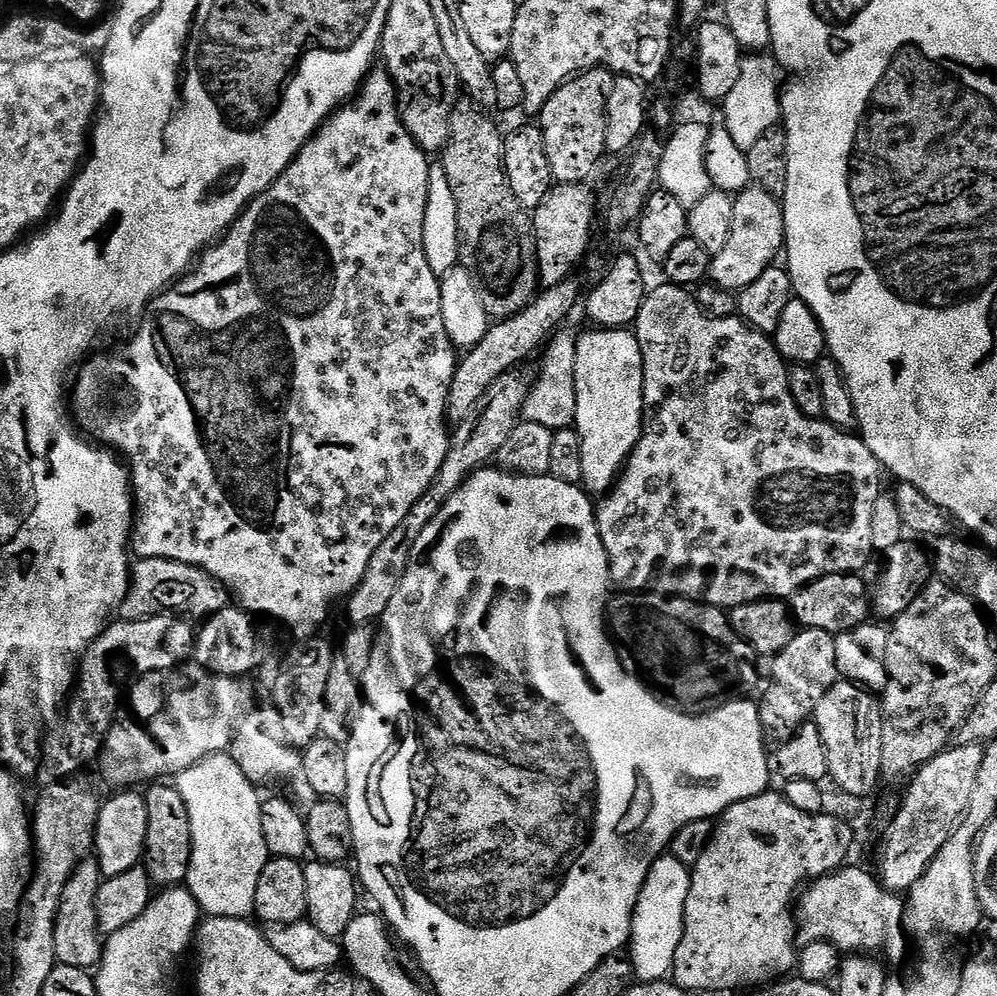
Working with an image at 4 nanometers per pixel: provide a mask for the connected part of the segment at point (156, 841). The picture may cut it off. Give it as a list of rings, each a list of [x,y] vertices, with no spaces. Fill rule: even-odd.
[[[172,782],[153,783],[147,791],[143,793],[148,807],[148,829],[144,851],[147,863],[150,862],[152,865],[147,865],[146,875],[153,885],[183,885],[191,858],[190,816],[186,814],[186,804],[182,802],[182,794],[178,794],[176,785]]]

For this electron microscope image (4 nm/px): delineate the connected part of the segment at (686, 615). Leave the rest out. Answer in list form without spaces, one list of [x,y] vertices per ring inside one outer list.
[[[621,591],[620,596],[613,595],[606,604],[606,624],[610,629],[611,639],[614,641],[616,657],[620,659],[620,663],[624,668],[637,677],[641,684],[647,688],[649,694],[654,698],[658,698],[666,707],[672,708],[675,712],[682,712],[686,716],[703,716],[705,712],[729,701],[737,698],[747,697],[748,692],[752,692],[759,682],[760,676],[756,673],[756,663],[758,657],[756,651],[736,633],[732,625],[729,613],[723,608],[714,608],[710,604],[697,602],[695,600],[685,600],[679,596],[666,596],[658,592],[626,592]]]

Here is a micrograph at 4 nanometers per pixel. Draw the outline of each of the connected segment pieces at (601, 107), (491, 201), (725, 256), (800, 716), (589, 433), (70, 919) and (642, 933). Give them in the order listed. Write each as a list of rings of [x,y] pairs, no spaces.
[[[592,68],[564,81],[546,102],[538,117],[538,127],[544,135],[546,158],[550,162],[553,181],[561,184],[587,181],[600,155],[605,155],[606,102],[610,98],[610,90],[614,90],[615,81],[616,76],[607,68]]]
[[[468,98],[457,99],[450,118],[450,134],[444,143],[442,167],[450,190],[454,190],[454,202],[458,202],[459,267],[472,273],[479,289],[480,301],[486,314],[493,321],[508,320],[532,303],[538,295],[540,265],[536,251],[536,237],[532,235],[532,218],[529,209],[518,202],[504,173],[504,142],[489,113]]]
[[[749,186],[735,193],[734,222],[730,222],[730,239],[721,252],[712,256],[711,283],[728,292],[739,294],[755,282],[767,268],[777,263],[776,255],[784,252],[784,210],[773,193],[759,186]]]
[[[800,628],[796,636],[771,661],[772,681],[764,692],[764,697],[758,700],[760,710],[760,725],[764,727],[773,741],[783,742],[791,738],[802,724],[813,719],[816,704],[841,679],[838,670],[838,654],[834,650],[836,636],[826,630]]]
[[[599,326],[591,330],[593,332],[581,331],[576,338],[574,378],[578,406],[574,427],[582,442],[582,487],[589,494],[607,494],[624,471],[628,455],[634,450],[640,440],[640,433],[644,430],[644,363],[635,331]]]
[[[96,859],[83,860],[70,874],[66,890],[62,890],[62,902],[58,906],[58,918],[54,926],[54,954],[59,963],[66,966],[95,969],[102,955],[102,936],[100,940],[100,920],[96,917],[102,877],[100,864]]]
[[[671,854],[659,856],[650,866],[648,881],[640,891],[640,903],[632,915],[630,959],[633,973],[640,980],[664,978],[671,973],[672,960],[678,954],[678,942],[684,929],[684,907],[688,897],[689,865],[680,864]]]

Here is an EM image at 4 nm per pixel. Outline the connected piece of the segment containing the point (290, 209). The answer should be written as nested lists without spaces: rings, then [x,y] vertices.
[[[372,70],[372,71],[369,71],[369,73],[368,73],[368,75],[367,75],[367,77],[366,77],[366,79],[365,79],[365,81],[364,81],[364,83],[363,83],[363,84],[361,84],[361,85],[360,85],[360,87],[359,87],[359,89],[358,89],[358,91],[357,91],[357,93],[356,93],[356,95],[355,95],[355,97],[354,97],[354,102],[348,102],[348,103],[345,103],[345,104],[344,104],[344,105],[343,105],[343,106],[341,106],[341,107],[339,107],[339,108],[337,108],[337,109],[336,109],[336,111],[335,111],[335,112],[333,112],[333,113],[332,113],[332,115],[331,115],[331,116],[329,116],[329,117],[328,117],[328,119],[327,119],[327,120],[325,120],[325,121],[324,121],[324,124],[323,124],[323,126],[321,126],[321,128],[319,128],[319,130],[318,130],[318,131],[317,131],[317,132],[316,132],[316,133],[314,133],[314,135],[312,135],[312,137],[311,137],[311,138],[310,138],[310,139],[309,139],[309,140],[308,140],[308,141],[306,141],[306,143],[305,143],[305,144],[304,144],[304,145],[303,145],[303,146],[302,146],[302,150],[301,150],[301,151],[300,151],[300,153],[299,153],[299,154],[297,154],[297,155],[296,155],[296,156],[295,156],[295,157],[294,157],[294,158],[293,158],[293,160],[292,160],[292,161],[291,161],[291,162],[290,162],[290,166],[286,166],[286,170],[285,170],[285,171],[284,171],[284,173],[282,173],[282,175],[281,175],[281,176],[280,176],[280,177],[278,177],[278,179],[277,179],[277,180],[276,180],[276,181],[274,181],[274,182],[273,182],[273,184],[271,184],[271,185],[270,185],[270,187],[268,187],[268,188],[267,188],[267,190],[265,190],[265,192],[263,192],[263,193],[262,193],[262,194],[258,194],[258,195],[257,195],[257,196],[256,196],[256,197],[254,197],[254,199],[252,199],[252,200],[251,200],[251,202],[250,202],[250,203],[249,203],[249,204],[248,204],[248,207],[247,207],[247,208],[245,208],[245,209],[244,209],[244,211],[243,211],[243,212],[241,212],[241,214],[240,214],[240,217],[239,217],[239,218],[237,218],[237,220],[235,220],[235,221],[234,221],[234,222],[233,222],[233,223],[232,223],[232,225],[230,225],[230,227],[229,227],[229,228],[228,228],[228,230],[227,230],[227,232],[225,232],[225,233],[224,233],[224,235],[223,235],[223,236],[221,236],[221,237],[220,237],[220,239],[219,239],[219,240],[217,240],[217,241],[216,241],[216,243],[215,243],[215,244],[213,244],[213,245],[211,245],[211,246],[209,246],[209,247],[207,247],[207,248],[205,248],[205,249],[204,249],[204,251],[203,251],[203,253],[202,253],[202,255],[201,255],[201,256],[200,256],[200,257],[199,257],[199,259],[197,259],[197,261],[196,261],[196,263],[195,263],[195,265],[194,265],[194,270],[192,270],[192,271],[189,271],[189,272],[188,272],[188,273],[187,273],[187,275],[185,275],[185,276],[184,276],[184,277],[183,277],[183,280],[182,280],[182,284],[185,284],[185,286],[186,286],[186,287],[188,287],[188,288],[189,288],[189,290],[190,290],[190,291],[192,291],[192,292],[172,292],[172,291],[176,291],[176,290],[165,290],[165,291],[163,291],[163,292],[161,292],[161,293],[160,293],[160,295],[159,295],[159,296],[157,296],[157,297],[156,297],[156,299],[155,299],[155,301],[154,301],[154,309],[155,309],[155,308],[156,308],[156,320],[148,320],[148,321],[146,321],[146,322],[145,322],[145,324],[144,324],[144,325],[142,325],[142,326],[141,326],[141,328],[140,328],[140,329],[138,329],[138,330],[137,330],[137,332],[136,332],[136,333],[134,333],[134,334],[133,334],[133,336],[132,336],[132,340],[128,340],[128,341],[126,341],[126,342],[125,342],[125,344],[124,344],[124,345],[122,345],[122,346],[121,346],[121,348],[120,348],[120,349],[118,349],[118,350],[117,350],[117,352],[104,352],[104,353],[102,353],[102,354],[101,354],[101,356],[96,356],[96,355],[93,355],[93,356],[92,356],[92,357],[91,357],[91,358],[88,358],[88,359],[85,359],[85,360],[84,360],[84,361],[83,361],[83,363],[81,363],[81,364],[80,364],[80,365],[79,365],[79,368],[78,368],[78,371],[80,371],[80,373],[78,373],[78,374],[77,374],[77,376],[76,376],[76,385],[74,385],[74,386],[73,386],[73,388],[72,388],[72,385],[71,385],[71,388],[70,388],[70,412],[71,412],[71,415],[72,415],[72,416],[73,416],[73,417],[74,417],[74,424],[75,424],[75,427],[76,427],[76,428],[77,428],[77,429],[79,429],[79,431],[80,431],[80,432],[81,432],[81,433],[83,433],[83,435],[84,435],[84,436],[85,436],[85,437],[88,437],[88,438],[91,438],[91,439],[92,439],[92,440],[93,440],[93,441],[95,441],[95,443],[96,443],[96,444],[97,444],[97,445],[100,445],[100,446],[103,446],[103,447],[105,447],[105,448],[107,448],[107,449],[109,449],[109,450],[111,450],[111,451],[112,451],[112,452],[113,452],[113,453],[116,453],[116,454],[119,454],[119,455],[120,455],[120,456],[121,456],[121,457],[123,457],[123,459],[124,459],[124,460],[125,460],[125,461],[126,461],[126,464],[127,464],[127,467],[128,467],[128,468],[129,468],[129,469],[130,469],[130,487],[131,487],[131,490],[132,490],[132,494],[133,494],[133,497],[134,497],[134,523],[133,523],[133,526],[132,526],[132,535],[131,535],[131,537],[130,537],[130,548],[131,548],[131,551],[132,551],[132,552],[133,552],[133,553],[135,553],[135,555],[136,555],[136,556],[137,556],[137,557],[139,557],[139,559],[141,559],[141,560],[145,560],[145,559],[146,559],[146,558],[166,558],[166,559],[167,559],[167,560],[173,560],[173,561],[174,561],[174,562],[182,562],[182,563],[183,563],[183,564],[189,564],[189,565],[190,565],[190,566],[198,566],[198,567],[199,567],[199,568],[201,568],[201,569],[202,569],[202,570],[206,570],[206,574],[210,574],[210,575],[211,575],[211,576],[212,576],[212,577],[214,577],[214,578],[215,578],[215,580],[216,580],[216,581],[217,581],[217,582],[218,582],[218,583],[220,583],[220,586],[221,586],[221,588],[223,588],[223,589],[224,589],[224,591],[225,591],[225,592],[227,592],[227,593],[228,593],[228,595],[229,595],[229,597],[231,597],[231,599],[232,599],[232,600],[233,600],[233,601],[235,601],[235,603],[236,603],[236,604],[237,604],[237,605],[239,605],[239,607],[241,607],[241,608],[243,608],[243,609],[244,609],[244,611],[246,611],[246,612],[250,612],[250,613],[252,613],[252,615],[253,615],[253,617],[256,617],[256,618],[261,618],[261,617],[260,617],[260,616],[269,616],[269,618],[270,618],[270,619],[272,619],[272,620],[277,620],[277,622],[278,622],[278,623],[280,623],[280,624],[285,624],[285,626],[286,626],[286,627],[288,627],[288,628],[289,628],[289,630],[290,630],[290,631],[292,631],[292,632],[297,632],[297,633],[296,633],[296,634],[295,634],[295,635],[296,635],[296,636],[297,636],[297,637],[300,637],[300,638],[308,638],[308,637],[311,637],[311,636],[312,636],[312,635],[313,635],[313,633],[315,633],[315,632],[316,632],[316,631],[317,631],[317,629],[319,629],[319,628],[316,628],[316,627],[318,627],[318,626],[319,626],[319,624],[320,624],[320,623],[322,623],[322,622],[323,622],[323,620],[324,620],[324,619],[326,619],[326,618],[327,618],[327,616],[328,616],[328,607],[330,607],[330,606],[331,606],[331,604],[332,604],[332,603],[334,603],[334,602],[335,602],[335,600],[340,600],[340,599],[341,599],[341,600],[340,600],[340,601],[343,601],[343,600],[344,600],[344,599],[345,599],[345,598],[347,598],[347,597],[349,597],[349,596],[351,596],[351,594],[352,594],[352,592],[353,592],[353,590],[354,590],[354,589],[355,589],[355,588],[357,588],[357,587],[358,587],[358,585],[360,585],[360,583],[361,583],[361,582],[362,582],[362,574],[366,574],[366,566],[370,566],[370,558],[371,558],[371,556],[373,556],[373,554],[374,554],[374,550],[378,550],[378,546],[382,546],[382,538],[387,538],[387,537],[388,537],[388,536],[389,536],[389,534],[391,534],[391,533],[392,533],[392,531],[394,531],[394,530],[395,530],[395,528],[396,528],[396,527],[398,527],[398,526],[399,526],[399,525],[400,525],[400,523],[402,523],[402,518],[406,518],[406,514],[410,514],[410,510],[414,510],[414,506],[415,506],[415,504],[417,504],[417,503],[418,503],[418,498],[422,498],[422,494],[426,494],[426,493],[427,493],[427,492],[428,492],[428,491],[429,491],[429,490],[430,490],[430,486],[431,486],[431,485],[432,485],[432,483],[433,483],[433,482],[434,482],[434,478],[438,478],[438,470],[442,470],[442,462],[446,462],[446,454],[447,454],[447,453],[448,453],[448,446],[449,446],[449,443],[450,443],[450,417],[449,417],[449,414],[448,414],[448,399],[449,399],[449,398],[450,398],[450,386],[451,386],[451,385],[452,385],[452,383],[453,383],[453,382],[454,382],[454,374],[455,374],[455,373],[456,373],[456,366],[457,366],[457,363],[458,363],[458,352],[457,352],[457,349],[456,349],[456,348],[455,348],[455,347],[454,347],[454,345],[453,345],[453,343],[452,343],[452,340],[451,340],[451,338],[450,338],[450,337],[449,337],[449,336],[448,336],[448,335],[447,335],[447,334],[446,334],[446,322],[445,322],[445,321],[444,321],[444,319],[443,319],[443,318],[442,318],[442,298],[441,298],[441,297],[440,297],[440,282],[441,282],[441,277],[439,277],[439,276],[436,276],[436,275],[435,275],[435,274],[434,274],[434,270],[430,270],[430,262],[426,262],[426,246],[425,246],[425,245],[424,245],[424,243],[423,243],[423,242],[422,242],[422,230],[423,230],[423,229],[424,229],[424,227],[425,227],[425,226],[426,226],[426,202],[427,202],[427,201],[428,201],[428,183],[429,183],[429,182],[430,182],[430,174],[429,174],[429,173],[428,173],[428,170],[429,170],[429,167],[430,167],[430,161],[428,161],[428,160],[430,160],[430,156],[429,156],[429,153],[427,153],[427,152],[423,152],[423,151],[422,151],[422,150],[421,150],[421,149],[420,149],[420,147],[419,147],[419,146],[418,146],[418,142],[414,142],[414,138],[413,138],[413,137],[412,137],[412,135],[411,135],[411,134],[410,134],[410,133],[409,133],[409,132],[408,132],[408,131],[407,131],[407,130],[406,130],[406,126],[405,126],[405,125],[404,125],[404,124],[403,124],[403,122],[402,122],[402,121],[400,121],[400,109],[399,109],[399,107],[398,107],[398,93],[397,93],[397,90],[396,90],[396,83],[394,83],[394,81],[393,81],[393,80],[391,80],[391,79],[390,79],[390,77],[389,77],[389,76],[388,76],[388,74],[387,74],[387,71],[384,71],[384,70],[379,70],[379,71],[380,71],[380,72],[376,72],[376,71],[377,71],[377,70]]]

